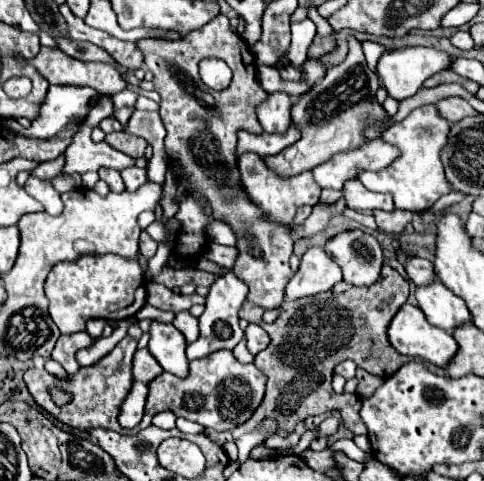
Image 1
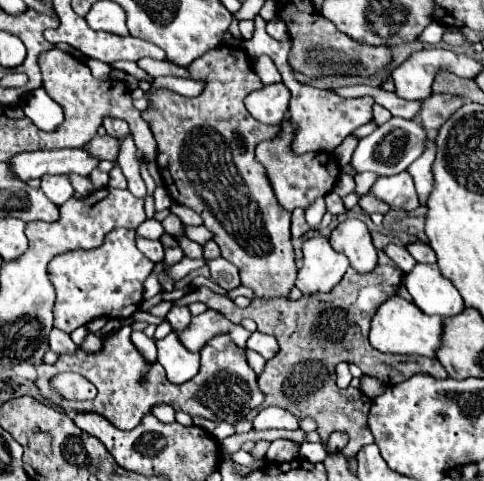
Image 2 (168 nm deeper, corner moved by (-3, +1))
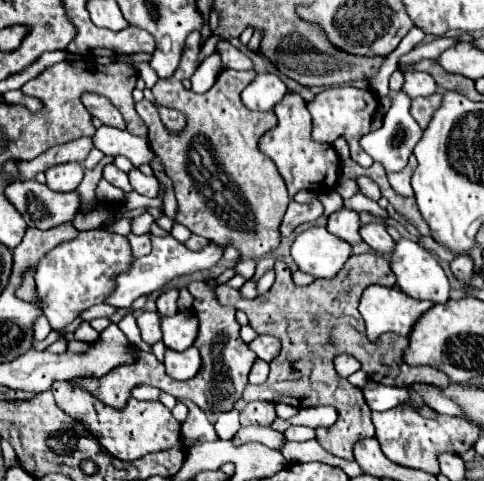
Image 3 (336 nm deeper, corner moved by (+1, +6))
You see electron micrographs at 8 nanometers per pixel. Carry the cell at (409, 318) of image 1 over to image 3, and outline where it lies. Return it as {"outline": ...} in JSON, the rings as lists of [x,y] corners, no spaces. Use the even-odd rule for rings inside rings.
{"outline":[[[371,285],[363,291],[359,313],[365,321],[369,339],[377,339],[383,333],[409,335],[415,321],[431,307],[431,301],[419,301],[415,297],[407,297],[403,291],[395,287],[379,287]]]}

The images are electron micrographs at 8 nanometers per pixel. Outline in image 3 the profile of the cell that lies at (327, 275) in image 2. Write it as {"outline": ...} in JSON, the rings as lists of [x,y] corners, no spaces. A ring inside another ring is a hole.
{"outline":[[[311,227],[297,235],[291,245],[291,257],[303,273],[331,279],[351,257],[351,245],[331,235],[325,227]]]}

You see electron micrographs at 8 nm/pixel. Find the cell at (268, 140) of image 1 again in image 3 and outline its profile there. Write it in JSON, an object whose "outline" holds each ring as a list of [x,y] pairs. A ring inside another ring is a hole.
{"outline":[[[329,87],[323,93],[315,97],[313,103],[307,103],[311,115],[313,115],[313,139],[321,143],[333,143],[337,137],[345,137],[351,159],[359,163],[361,167],[371,167],[371,157],[363,153],[359,145],[359,137],[367,135],[371,129],[371,121],[377,113],[379,99],[371,89],[355,89],[355,87]]]}

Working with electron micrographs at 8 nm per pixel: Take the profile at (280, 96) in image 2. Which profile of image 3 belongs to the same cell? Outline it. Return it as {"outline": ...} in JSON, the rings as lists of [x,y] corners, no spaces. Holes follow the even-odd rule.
{"outline":[[[257,73],[257,77],[241,93],[241,99],[251,111],[273,111],[287,91],[289,89],[279,75]]]}

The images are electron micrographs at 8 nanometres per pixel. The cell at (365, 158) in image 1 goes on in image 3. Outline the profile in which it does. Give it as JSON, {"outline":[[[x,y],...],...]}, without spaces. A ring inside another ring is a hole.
{"outline":[[[397,91],[391,97],[391,109],[383,119],[383,125],[361,139],[361,147],[373,157],[373,161],[379,161],[385,167],[385,171],[401,171],[407,165],[407,159],[413,153],[413,147],[423,135],[423,129],[419,129],[419,125],[409,113],[409,105],[411,105],[411,99],[403,91]]]}

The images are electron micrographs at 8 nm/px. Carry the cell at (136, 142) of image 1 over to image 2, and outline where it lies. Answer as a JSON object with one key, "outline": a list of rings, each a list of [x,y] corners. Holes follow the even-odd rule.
{"outline":[[[105,134],[105,136],[95,136],[85,148],[91,154],[95,154],[97,158],[117,162],[117,156],[119,156],[119,150],[121,150],[121,142],[117,138],[111,138],[111,136]]]}

